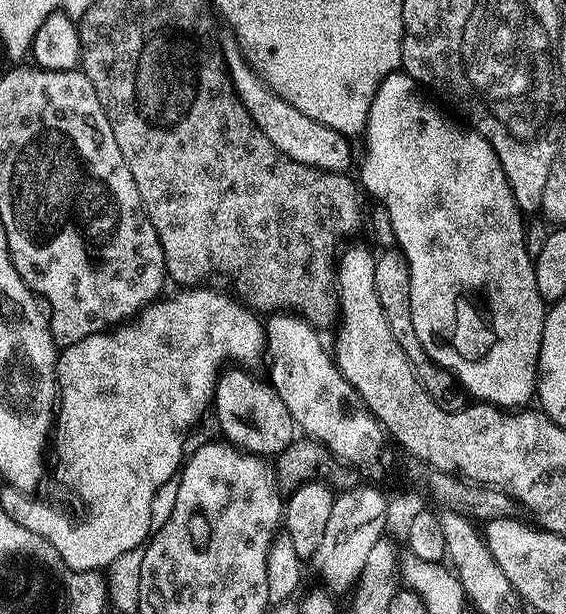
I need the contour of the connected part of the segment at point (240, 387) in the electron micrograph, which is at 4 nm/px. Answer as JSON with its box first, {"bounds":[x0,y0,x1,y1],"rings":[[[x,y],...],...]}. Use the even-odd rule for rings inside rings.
{"bounds":[211,367,294,459],"rings":[[[241,367],[222,372],[217,378],[211,409],[212,412],[217,412],[217,421],[221,424],[220,436],[228,444],[269,459],[269,456],[272,458],[280,455],[288,445],[294,444],[293,416],[291,411],[287,411],[287,403],[283,403],[283,399],[279,399],[279,395],[273,390],[272,384],[265,382],[264,385],[259,378],[252,377],[249,373],[252,372]]]}

